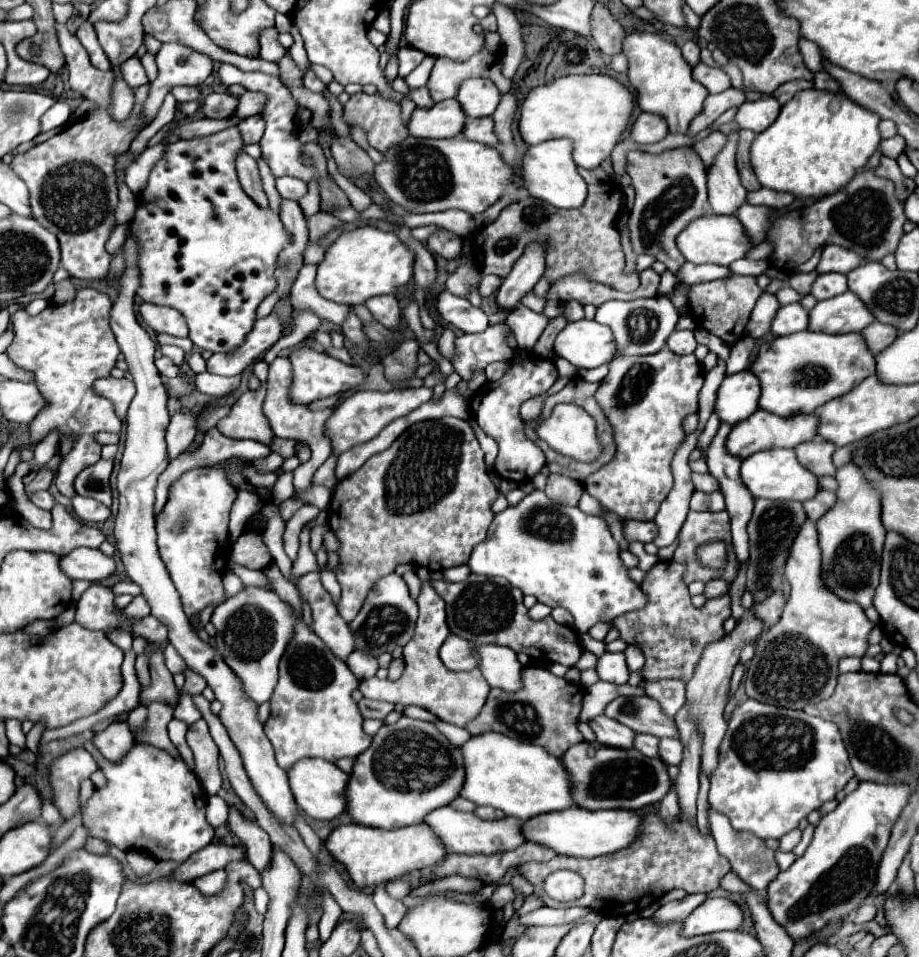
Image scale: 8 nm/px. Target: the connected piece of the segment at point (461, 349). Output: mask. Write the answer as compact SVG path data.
M496 324L484 330L482 334L464 334L456 338L454 346L456 352L452 356L452 366L462 378L470 378L476 368L484 370L490 362L496 360L510 360L512 358L512 348L506 346L504 334L508 326L506 324Z

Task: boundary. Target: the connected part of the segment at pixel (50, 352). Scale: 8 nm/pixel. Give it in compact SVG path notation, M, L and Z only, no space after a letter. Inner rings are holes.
M84 288L76 294L76 298L72 302L66 302L62 306L48 306L46 310L42 310L36 316L26 314L24 310L18 310L12 314L12 326L14 326L16 336L14 336L14 342L8 346L6 354L10 356L10 360L16 366L26 368L36 374L36 386L42 392L42 396L46 398L46 408L38 414L38 420L34 420L30 424L32 438L44 438L50 432L50 428L58 428L62 434L78 436L72 452L62 460L60 470L54 478L58 490L66 498L76 496L76 490L74 490L76 474L80 474L80 470L84 470L86 466L92 466L94 462L101 459L102 446L94 440L94 434L96 432L120 434L120 430L122 430L122 420L116 418L116 410L112 410L112 402L108 402L106 398L92 392L92 382L98 380L100 374L110 374L110 370L114 368L116 358L120 354L120 348L118 348L116 338L110 328L110 310L112 310L112 302L110 302L108 294L98 292L94 288Z

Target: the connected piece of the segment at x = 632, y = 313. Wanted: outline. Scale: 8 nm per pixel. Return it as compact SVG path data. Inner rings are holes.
M654 296L654 298L636 298L636 300L610 300L604 302L596 310L596 322L606 324L614 332L614 340L618 346L616 354L630 354L630 356L642 356L642 354L654 354L664 348L668 336L674 332L678 324L678 310L672 306L670 298L666 296Z

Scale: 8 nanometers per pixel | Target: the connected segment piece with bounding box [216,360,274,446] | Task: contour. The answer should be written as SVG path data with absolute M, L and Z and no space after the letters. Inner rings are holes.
M258 360L252 368L254 368L254 374L260 378L260 388L244 392L232 406L230 414L224 416L216 424L216 428L228 438L256 440L256 442L270 446L274 440L274 434L272 434L272 428L268 426L268 418L264 418L264 410L262 410L268 364L264 364L264 360Z

